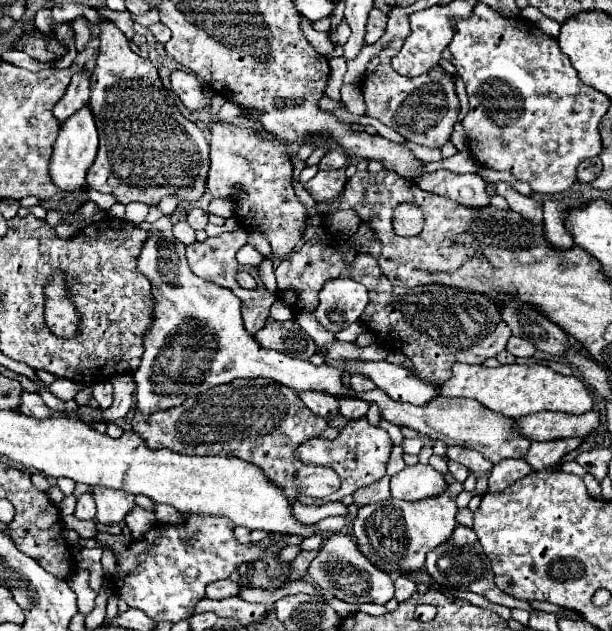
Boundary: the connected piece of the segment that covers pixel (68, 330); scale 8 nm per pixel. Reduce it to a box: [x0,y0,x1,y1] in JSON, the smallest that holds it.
[46,273,78,337]

